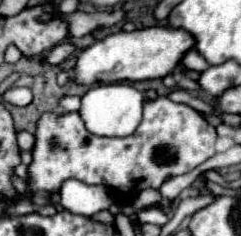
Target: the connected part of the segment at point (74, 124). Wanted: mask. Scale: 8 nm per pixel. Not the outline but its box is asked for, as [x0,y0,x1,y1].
[30,96,216,204]

